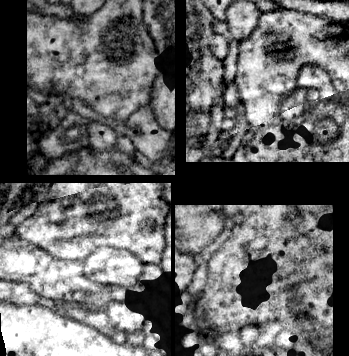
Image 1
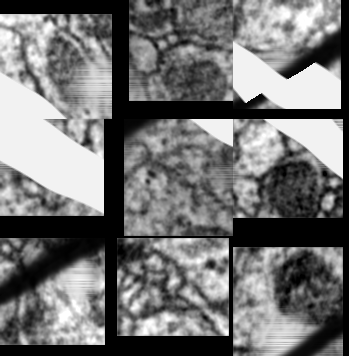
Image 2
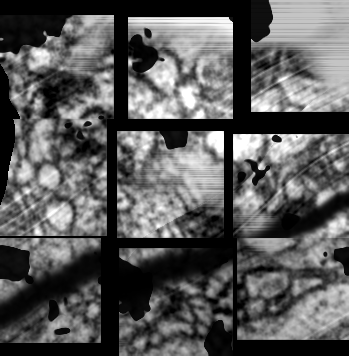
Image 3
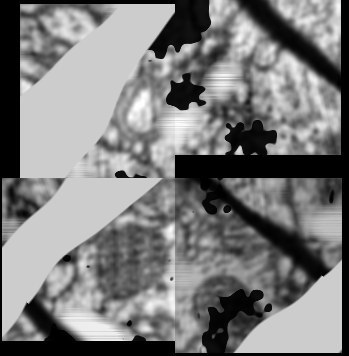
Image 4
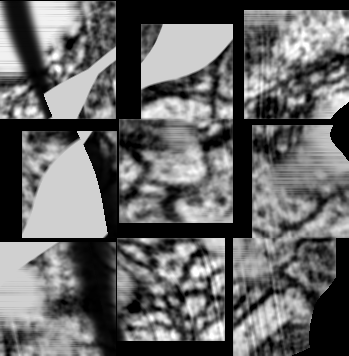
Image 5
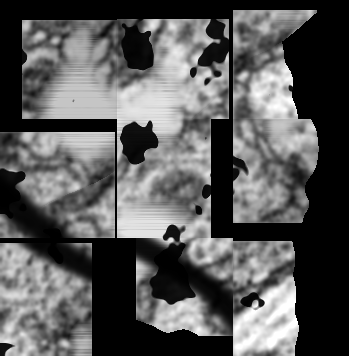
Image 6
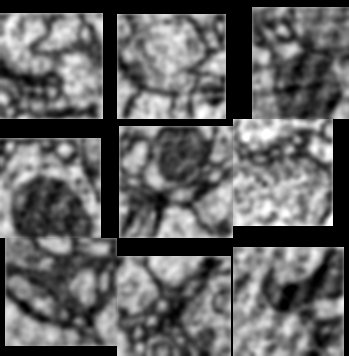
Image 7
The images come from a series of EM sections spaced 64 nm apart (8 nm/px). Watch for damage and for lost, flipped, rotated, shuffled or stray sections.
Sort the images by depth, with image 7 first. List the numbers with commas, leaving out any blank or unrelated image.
7, 4, 2, 6, 1, 3, 5

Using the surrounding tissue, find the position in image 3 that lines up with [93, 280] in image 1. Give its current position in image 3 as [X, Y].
[296, 248]

